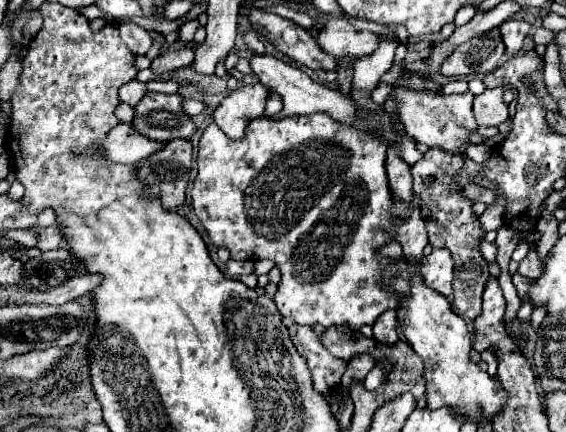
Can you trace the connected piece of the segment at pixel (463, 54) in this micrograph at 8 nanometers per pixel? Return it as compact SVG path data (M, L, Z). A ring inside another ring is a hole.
M494 27L492 31L458 45L442 63L440 71L446 77L492 73L504 55L504 49L506 47L500 37L500 27Z

